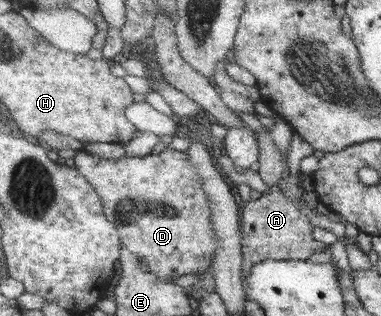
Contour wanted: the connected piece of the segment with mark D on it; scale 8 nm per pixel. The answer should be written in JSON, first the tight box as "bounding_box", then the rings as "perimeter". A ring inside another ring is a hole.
{"bounding_box":[74,147,220,282],"perimeter":[[[166,147],[159,154],[146,157],[124,155],[118,159],[104,159],[89,152],[78,151],[74,156],[76,167],[92,184],[101,197],[105,215],[117,225],[123,247],[136,253],[149,273],[169,282],[174,277],[206,271],[213,265],[216,250],[220,246],[212,218],[212,203],[204,189],[204,181],[198,175],[198,167],[192,163],[188,152]]]}

